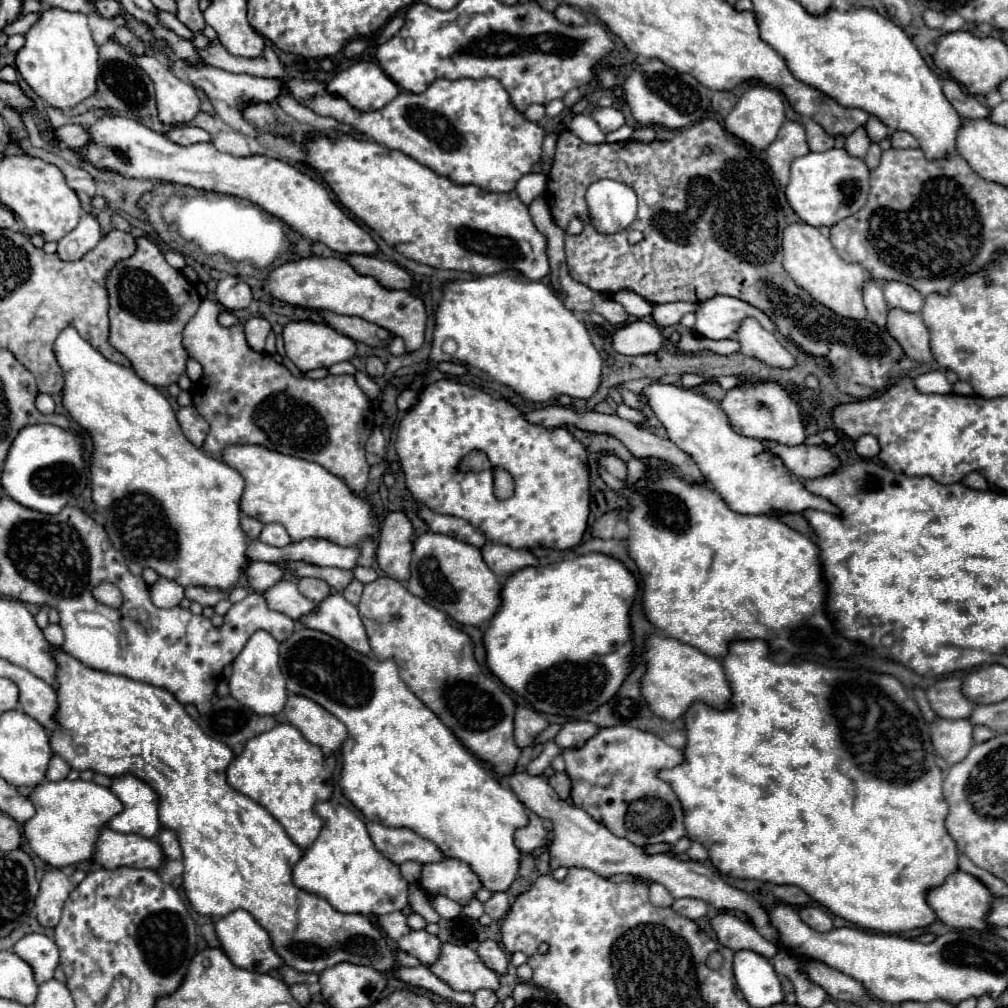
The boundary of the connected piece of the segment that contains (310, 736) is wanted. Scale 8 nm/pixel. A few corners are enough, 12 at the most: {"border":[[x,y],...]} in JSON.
{"border":[[289,694],[287,720],[331,756],[347,728],[311,698]]}

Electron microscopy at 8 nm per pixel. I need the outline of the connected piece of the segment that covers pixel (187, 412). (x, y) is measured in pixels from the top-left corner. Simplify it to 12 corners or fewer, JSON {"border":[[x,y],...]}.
{"border":[[193,406],[179,408],[179,420],[185,434],[201,448],[207,430],[205,418]]}

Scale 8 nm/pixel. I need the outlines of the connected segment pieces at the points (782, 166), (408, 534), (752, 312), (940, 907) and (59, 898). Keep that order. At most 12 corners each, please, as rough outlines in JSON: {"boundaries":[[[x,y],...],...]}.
{"boundaries":[[[785,122],[767,148],[767,164],[781,186],[789,166],[809,152],[805,130]],[[405,512],[381,524],[377,562],[409,578],[413,524]],[[731,296],[699,304],[695,332],[713,340],[761,310]],[[961,870],[927,902],[955,930],[993,928],[983,922],[993,894]],[[47,870],[35,898],[37,922],[55,928],[73,890],[63,870]]]}

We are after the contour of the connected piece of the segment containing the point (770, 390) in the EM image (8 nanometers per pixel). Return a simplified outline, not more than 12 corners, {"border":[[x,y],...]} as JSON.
{"border":[[757,382],[719,406],[743,436],[799,446],[805,424],[791,392]]}

